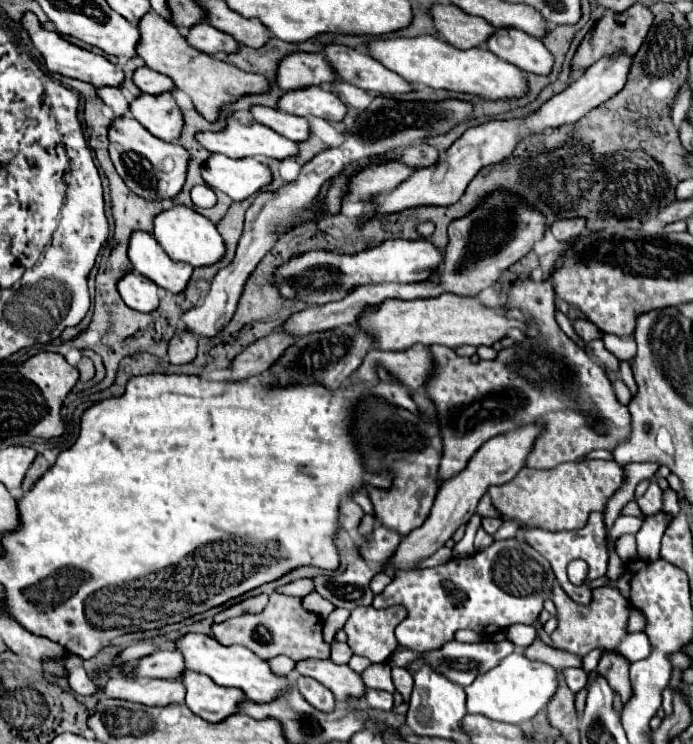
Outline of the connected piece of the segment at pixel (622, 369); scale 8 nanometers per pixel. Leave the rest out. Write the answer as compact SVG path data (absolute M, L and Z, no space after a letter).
M625 361L620 362L619 372L621 379L628 386L631 395L634 396L637 392L637 384L634 380L630 365Z

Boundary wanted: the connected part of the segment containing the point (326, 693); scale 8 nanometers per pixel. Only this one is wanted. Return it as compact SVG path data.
M298 677L296 681L298 691L302 693L302 697L316 709L320 711L332 711L334 709L334 695L330 693L330 689L326 689L322 683L318 683L316 679L310 677Z

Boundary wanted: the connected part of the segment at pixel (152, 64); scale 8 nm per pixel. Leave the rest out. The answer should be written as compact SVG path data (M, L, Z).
M146 13L138 25L140 29L140 45L138 55L146 61L146 65L162 75L168 75L178 89L182 89L190 99L194 101L194 107L200 115L204 115L210 123L216 123L220 117L220 111L226 103L234 103L238 97L244 95L258 95L268 93L270 83L266 83L266 77L246 73L230 63L224 63L216 57L210 57L206 53L198 53L198 49L190 47L188 41L178 33L178 29L172 23L166 23L166 19L158 17L156 13Z

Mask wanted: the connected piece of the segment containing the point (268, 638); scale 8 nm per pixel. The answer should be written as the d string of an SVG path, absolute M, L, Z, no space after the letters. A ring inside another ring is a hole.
M272 593L266 609L256 615L242 615L214 625L214 637L222 645L244 645L262 659L272 659L276 655L288 655L294 661L302 659L330 659L330 643L322 639L324 619L302 607L300 597L290 597L284 593Z

